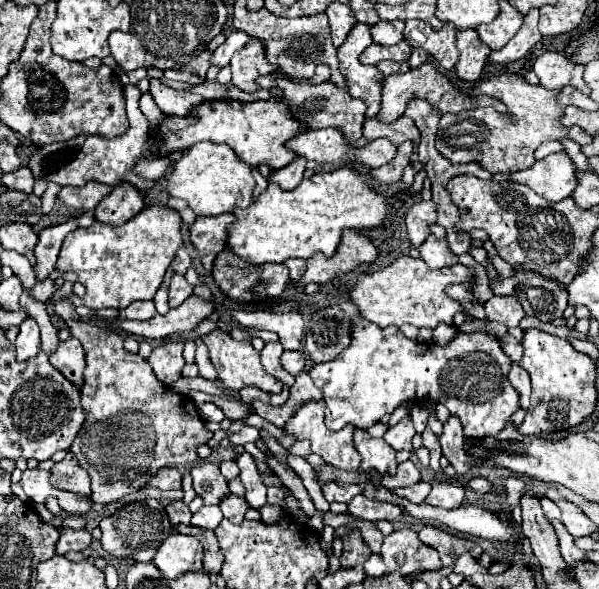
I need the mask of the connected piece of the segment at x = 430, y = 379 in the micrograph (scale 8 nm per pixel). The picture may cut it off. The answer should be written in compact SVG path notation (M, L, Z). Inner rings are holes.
M355 317L353 323L355 329L351 345L333 361L315 363L309 371L313 383L325 395L325 423L329 429L339 431L349 423L367 429L373 423L377 423L385 413L393 413L393 409L403 401L423 401L429 397L443 403L449 409L449 413L459 415L465 437L485 437L497 435L497 431L501 431L509 417L519 409L519 393L507 379L511 359L503 353L497 337L489 333L457 333L449 345L439 347L431 343L411 341L397 327L381 329L379 325L365 321L361 317Z

